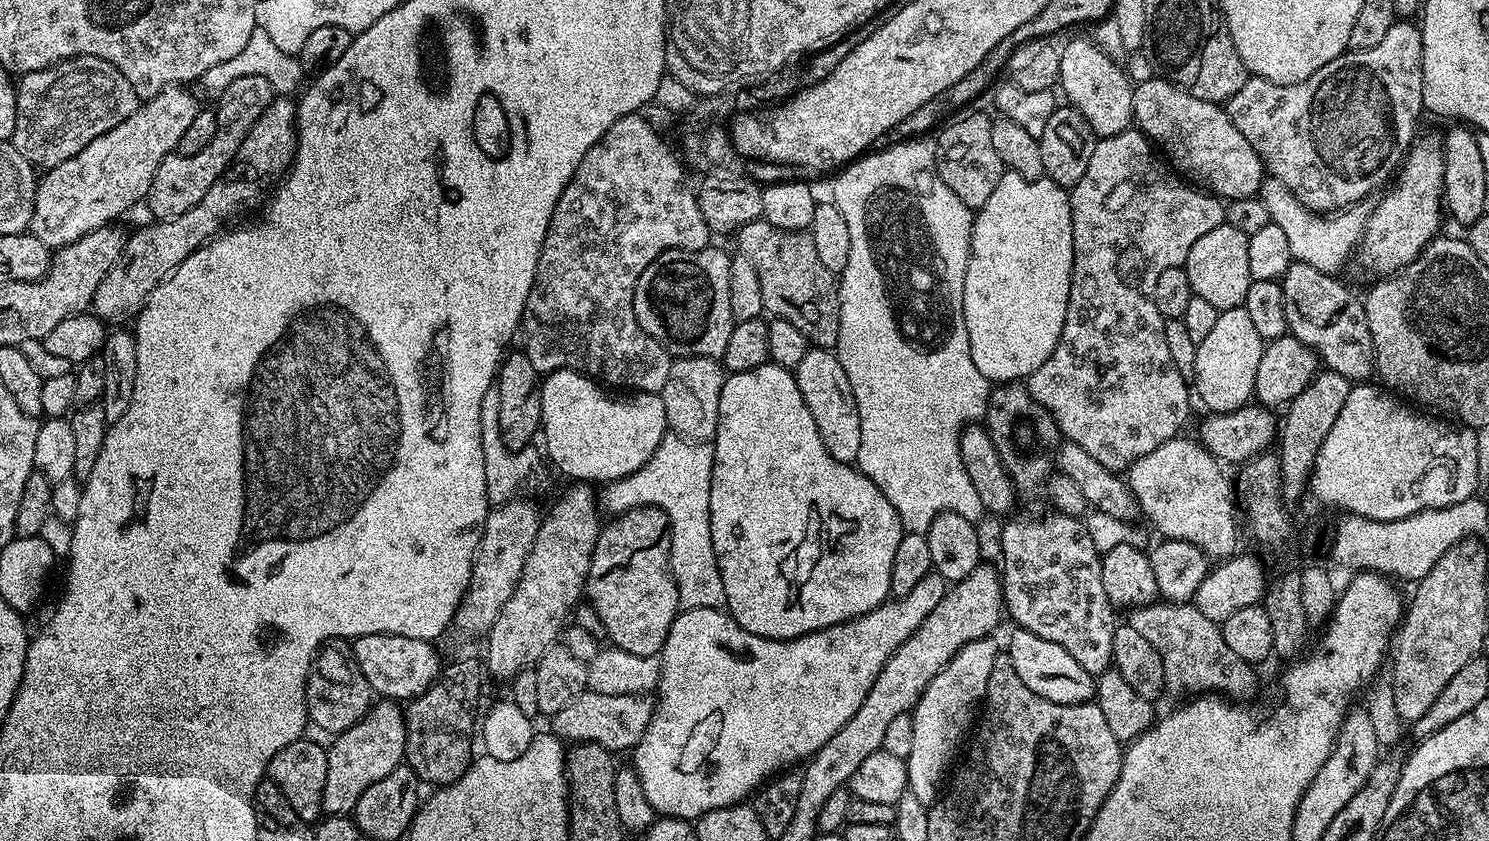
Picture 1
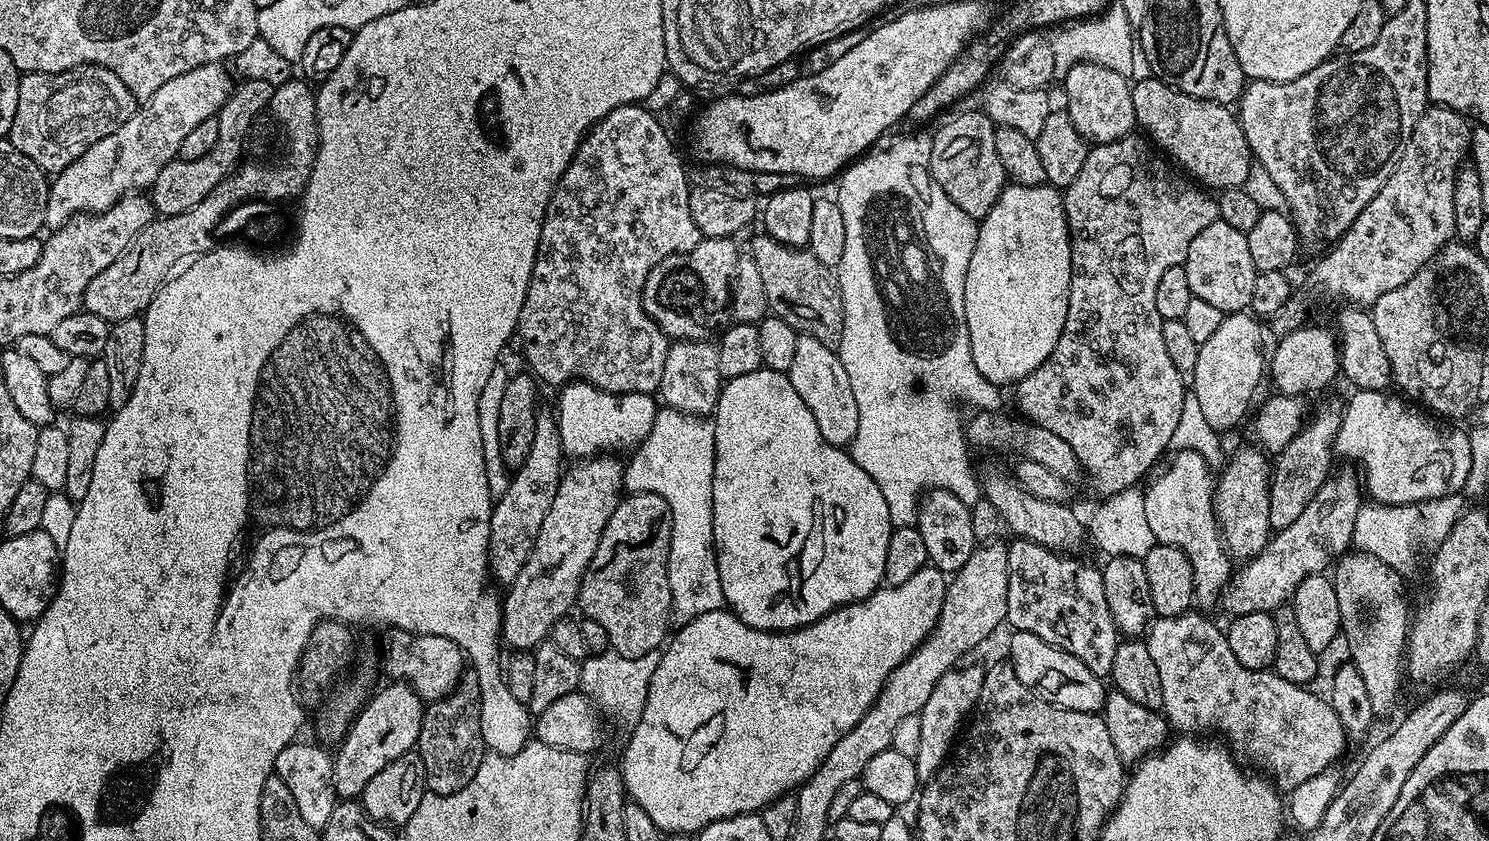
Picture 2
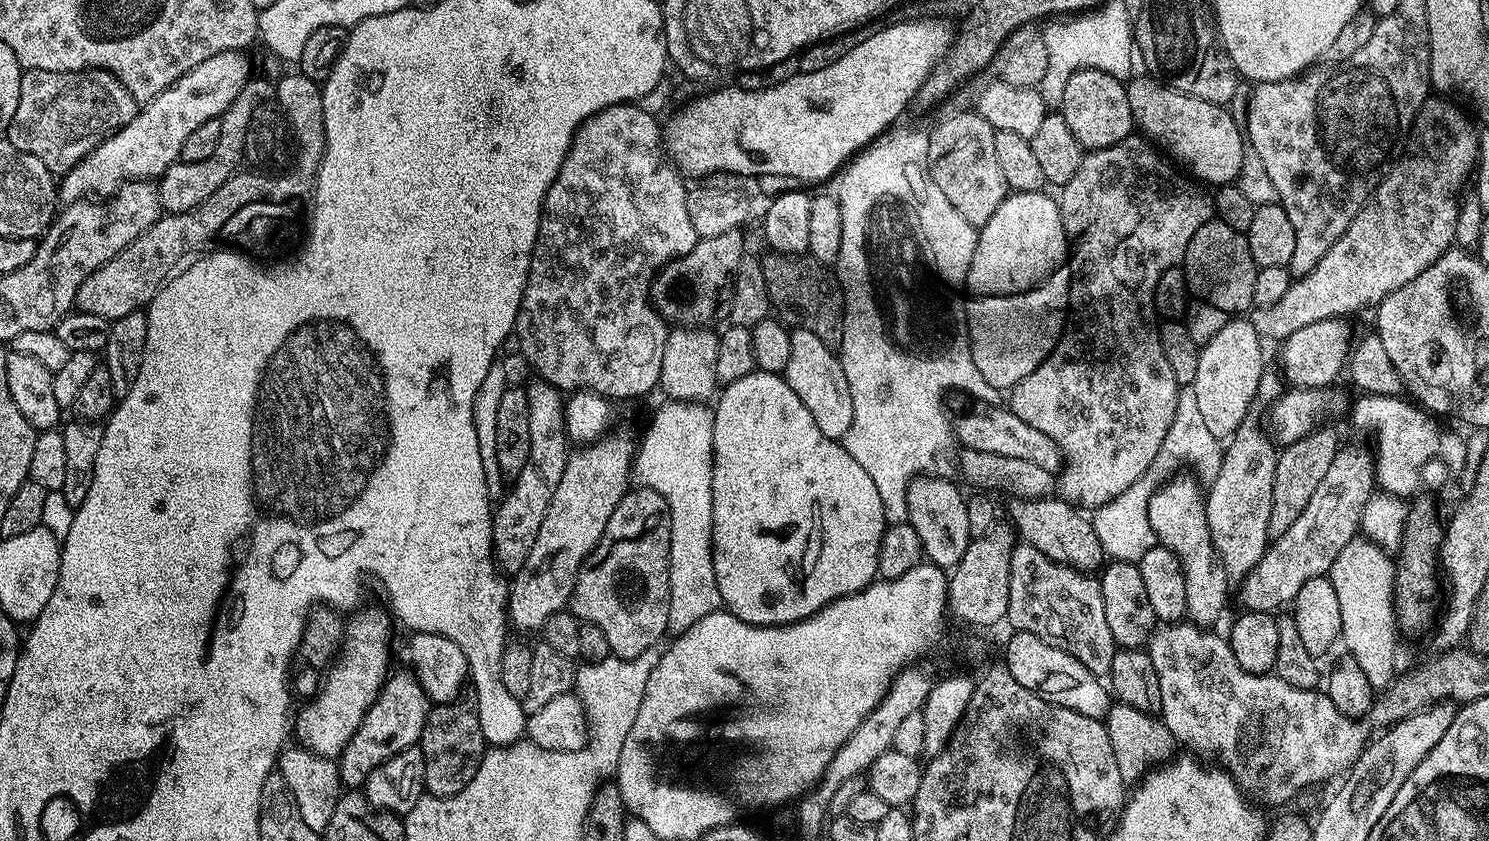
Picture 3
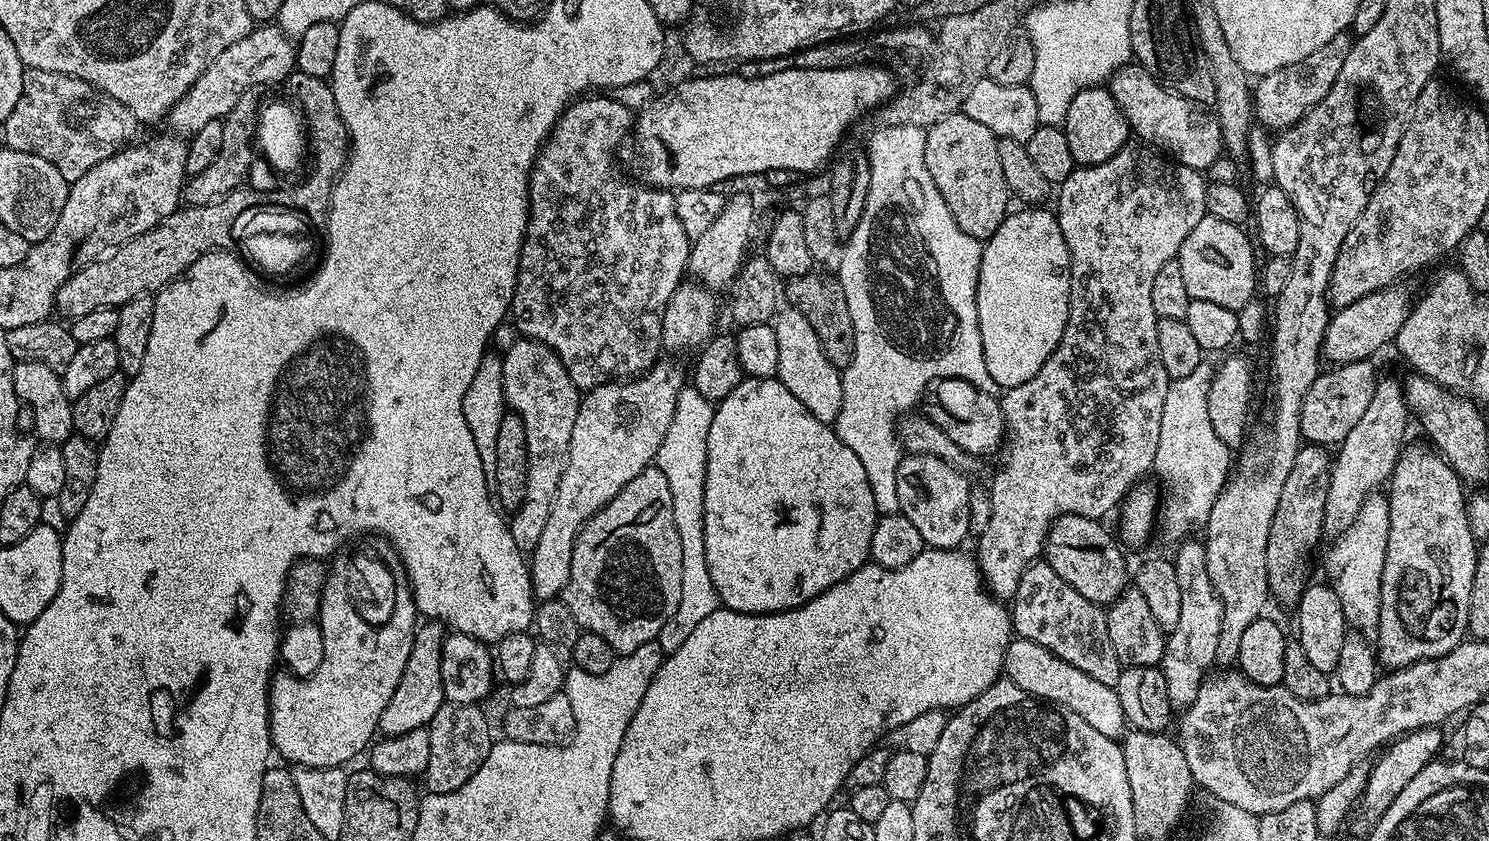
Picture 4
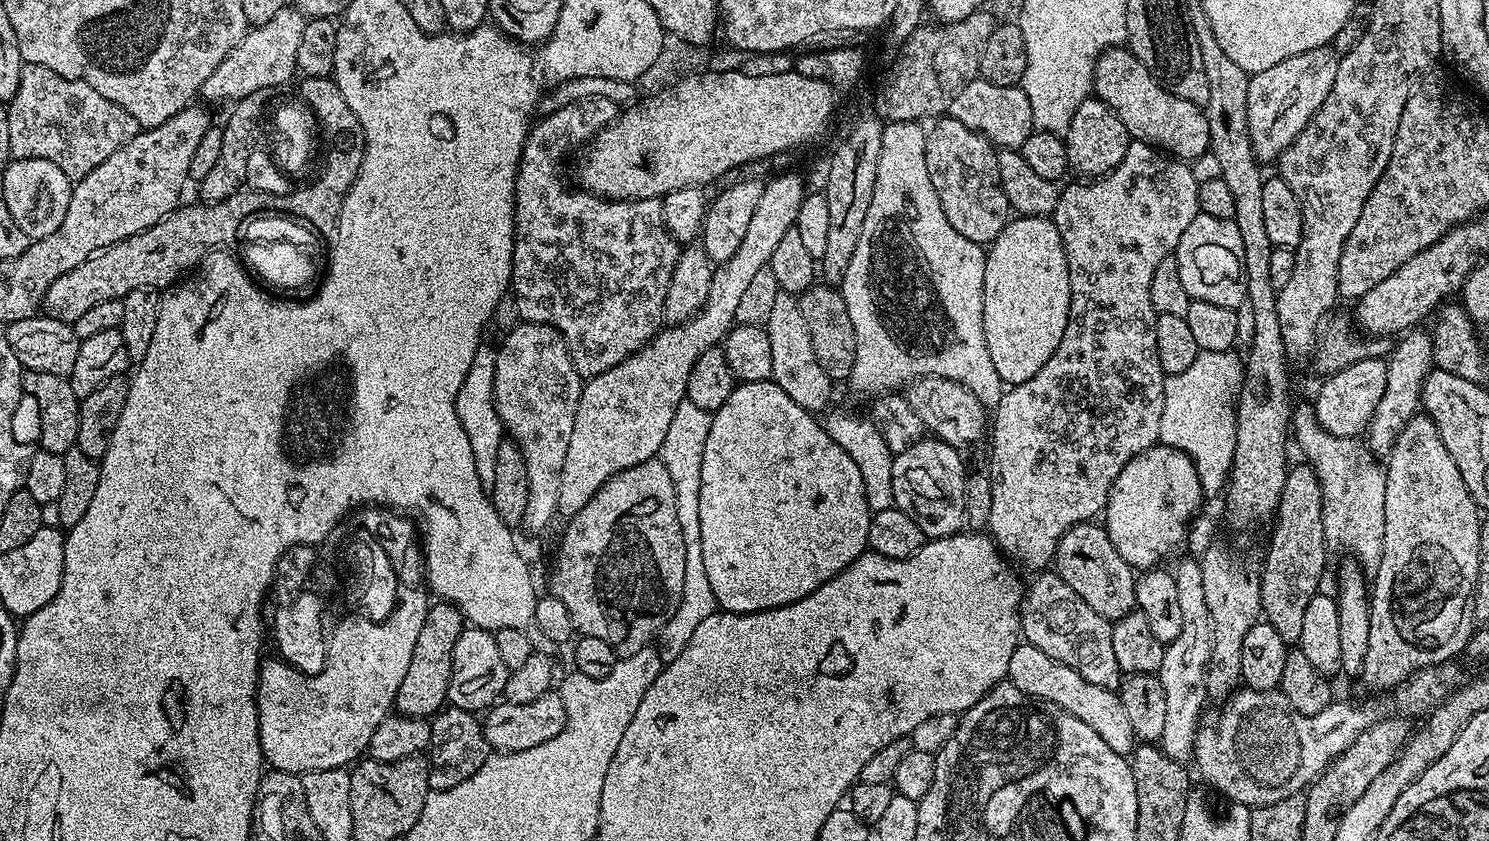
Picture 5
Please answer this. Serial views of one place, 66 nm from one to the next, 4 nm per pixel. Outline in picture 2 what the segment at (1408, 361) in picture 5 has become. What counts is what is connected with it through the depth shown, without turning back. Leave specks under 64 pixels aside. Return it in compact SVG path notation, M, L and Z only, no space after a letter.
M1338 472L1329 475L1318 494L1314 494L1310 506L1302 510L1301 516L1291 526L1279 529L1267 546L1241 567L1244 568L1241 572L1239 569L1231 576L1218 601L1219 607L1224 607L1229 617L1251 612L1275 612L1291 601L1302 578L1327 573L1353 547L1355 519L1362 505L1362 480L1357 473L1355 476L1352 472Z

